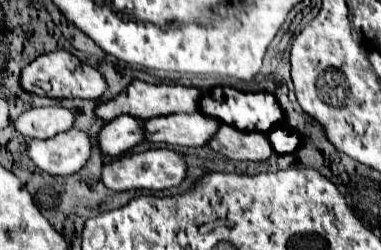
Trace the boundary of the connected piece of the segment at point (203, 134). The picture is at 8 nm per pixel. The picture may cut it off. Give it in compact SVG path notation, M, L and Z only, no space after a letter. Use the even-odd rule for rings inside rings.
M168 114L166 118L150 118L144 120L146 128L146 142L164 142L174 146L204 146L208 144L208 138L214 138L218 132L220 122L216 118L210 118L206 114Z

